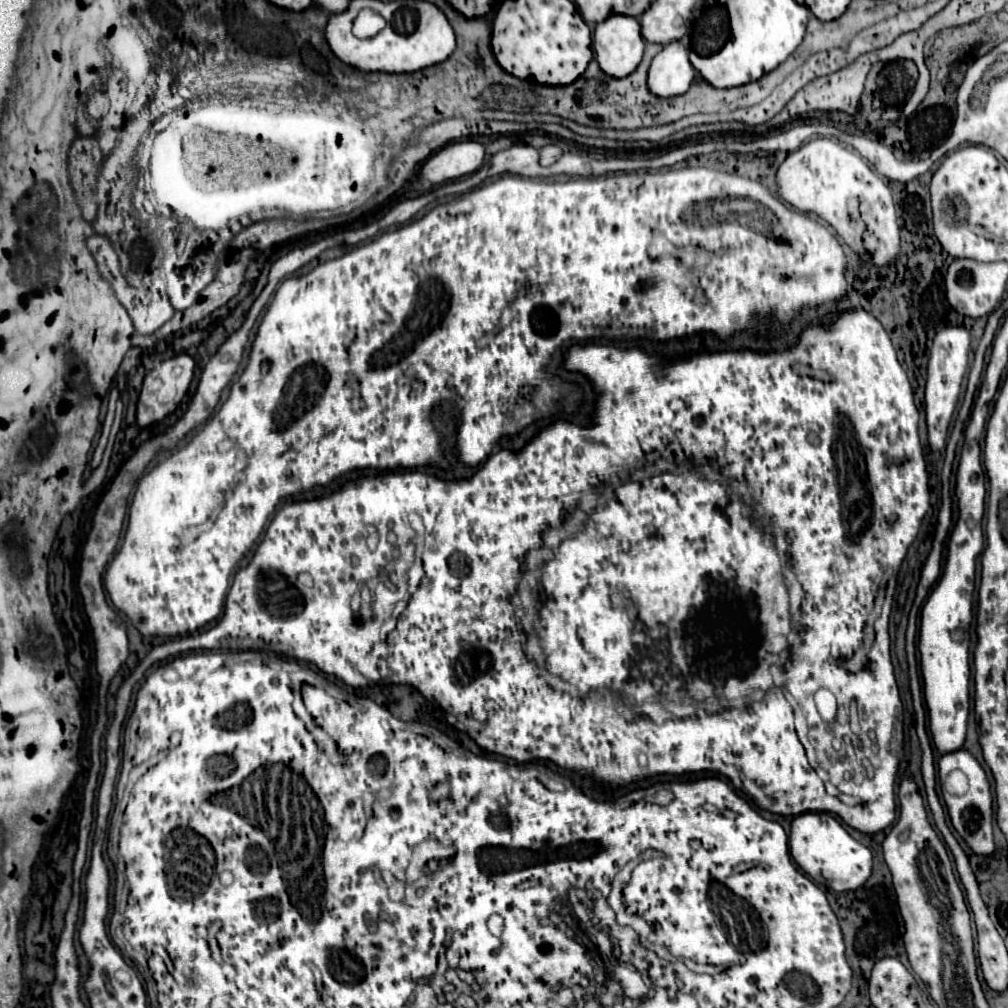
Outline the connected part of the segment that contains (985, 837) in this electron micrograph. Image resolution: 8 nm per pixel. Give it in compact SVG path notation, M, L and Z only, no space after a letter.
M960 748L958 752L948 752L946 756L940 758L940 762L938 762L940 780L944 780L948 776L948 772L952 772L952 770L962 770L968 776L970 788L962 796L952 796L952 794L944 792L944 800L946 800L950 822L956 828L956 832L966 840L966 844L976 854L990 856L994 852L994 838L992 838L992 792L990 792L988 776L986 776L984 768L976 762L976 758L964 748Z

